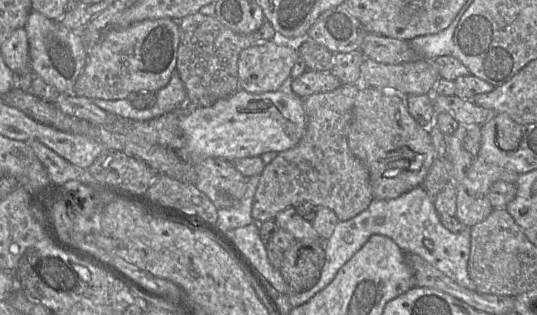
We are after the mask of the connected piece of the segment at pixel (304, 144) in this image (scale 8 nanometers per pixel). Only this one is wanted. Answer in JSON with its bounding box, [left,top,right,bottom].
[251,84,374,223]

